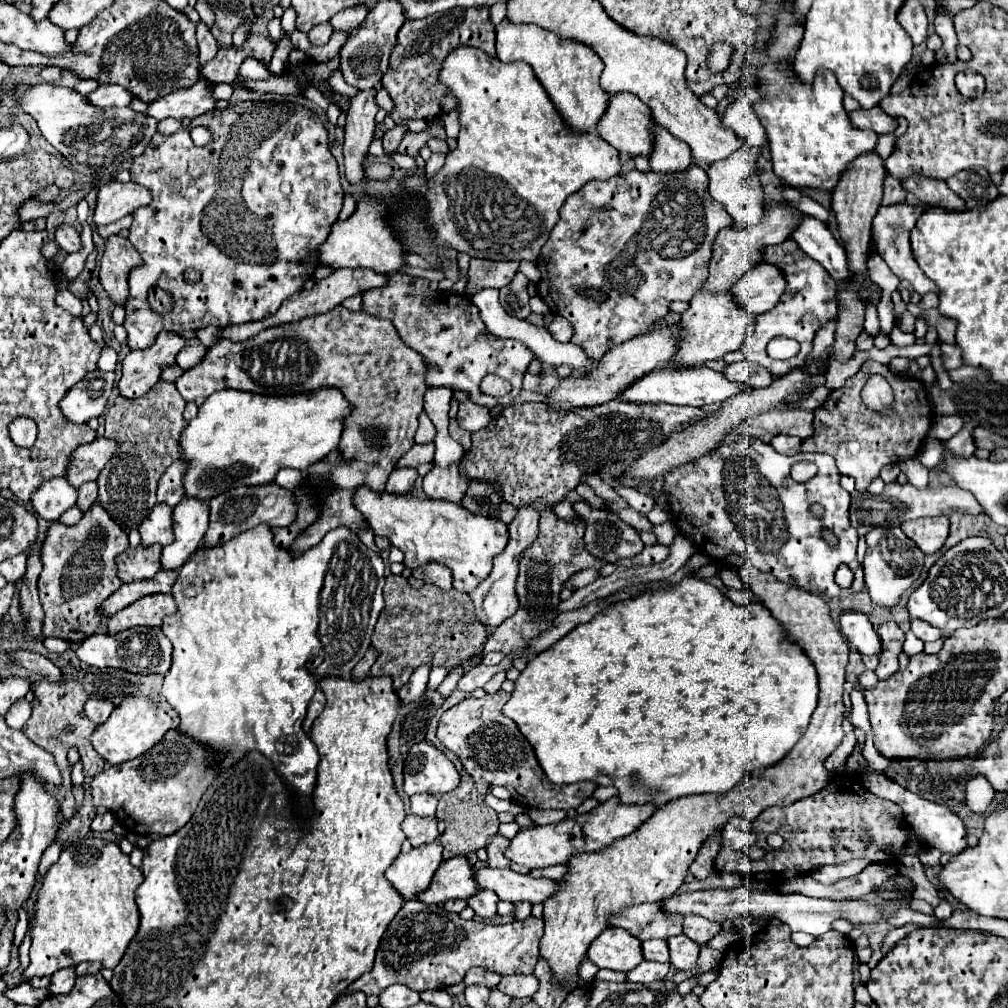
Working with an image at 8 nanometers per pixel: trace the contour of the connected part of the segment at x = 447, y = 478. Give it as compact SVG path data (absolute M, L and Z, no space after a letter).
M436 463L424 475L424 493L430 499L444 499L452 503L460 503L466 491L466 477L460 473L458 465L438 467Z

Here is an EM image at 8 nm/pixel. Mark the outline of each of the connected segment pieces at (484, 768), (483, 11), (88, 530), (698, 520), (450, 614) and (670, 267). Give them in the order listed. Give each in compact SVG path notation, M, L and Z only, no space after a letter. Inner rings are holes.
M498 691L494 695L486 695L482 699L468 697L448 709L438 725L438 739L456 753L456 757L462 761L464 769L472 775L476 785L502 785L510 791L512 799L524 809L576 809L584 799L588 799L594 789L598 787L592 781L580 781L572 785L546 785L546 775L534 755L532 745L524 739L524 735L518 731L516 723L502 715L504 703L510 699L510 693Z
M456 7L456 9L444 11L444 13L426 17L426 19L406 21L402 25L402 29L398 33L398 43L390 55L390 67L388 67L386 75L382 77L382 85L390 93L394 105L396 105L392 111L392 119L396 119L396 127L386 131L386 135L384 135L386 155L390 155L398 149L398 143L406 133L406 127L402 127L402 117L436 119L436 117L442 117L444 105L446 105L446 113L456 107L454 93L450 89L446 89L438 79L442 63L448 57L448 53L460 45L468 45L468 47L478 47L486 53L494 53L494 57L496 57L494 37L496 37L496 33L494 33L494 25L488 15L488 7L472 7L472 9Z
M94 503L84 511L76 525L62 525L54 521L44 537L40 561L42 573L38 577L38 593L44 609L42 635L60 637L70 643L82 643L100 625L98 607L122 583L116 575L116 555L128 549L128 533L110 519L110 515Z
M752 437L742 443L728 445L728 461L696 461L676 467L665 475L663 490L672 495L670 499L670 521L678 529L678 533L686 535L694 541L696 549L704 555L710 555L718 561L718 565L738 569L746 561L750 561L756 569L774 575L784 583L796 583L806 591L828 597L850 597L864 589L864 573L862 565L856 559L856 543L858 533L850 525L850 495L840 485L840 473L830 455L824 453L800 453L800 455L780 455L772 449L772 445ZM798 461L812 461L818 465L816 477L806 483L796 483L790 477L790 467ZM818 503L824 505L822 515L810 513L810 507ZM824 531L832 531L838 537L838 545L830 547L824 539ZM840 565L848 565L854 573L854 585L850 589L840 589L834 581L834 573Z
M388 575L384 585L384 609L374 627L372 645L378 649L378 659L372 665L372 675L390 675L394 689L400 689L422 663L456 667L464 657L472 657L482 651L486 643L486 631L476 623L472 599L456 589L444 593L436 585L424 585L422 589L410 587L402 575Z
M692 163L686 171L680 173L640 173L638 169L624 173L624 175L616 175L612 179L606 181L590 181L586 183L586 187L582 187L578 191L578 195L570 195L562 209L560 209L560 221L558 225L552 229L552 235L548 239L548 243L542 247L542 253L536 261L542 279L538 281L538 295L546 301L546 305L550 307L550 311L554 315L560 315L564 319L568 319L574 327L574 335L572 335L572 343L576 343L578 347L582 347L586 351L586 355L590 359L600 359L600 355L604 355L604 351L612 349L614 345L620 345L632 337L636 337L642 331L648 331L652 327L652 323L656 323L656 319L662 319L668 313L668 303L670 301L690 301L692 295L700 289L700 283L704 283L704 271L708 267L708 259L710 259L710 251L712 251L712 239L716 237L716 231L724 229L732 225L732 217L724 211L724 207L720 203L716 203L710 195L708 195L708 175L706 169L702 169L700 165ZM584 287L596 287L602 289L608 299L604 303L596 303L592 299L584 299L582 295L578 295L578 289Z

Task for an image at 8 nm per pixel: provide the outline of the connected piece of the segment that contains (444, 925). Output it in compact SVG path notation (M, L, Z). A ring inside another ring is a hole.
M410 899L388 925L376 951L374 967L352 981L346 993L362 991L366 995L380 995L384 987L394 983L402 983L418 993L426 989L446 989L448 985L460 983L472 967L484 967L502 975L534 973L542 935L542 919L528 917L506 925L490 925L474 919L464 921L456 913L440 909L438 905L424 905Z

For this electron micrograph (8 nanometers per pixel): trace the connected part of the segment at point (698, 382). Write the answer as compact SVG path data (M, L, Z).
M694 367L694 369L656 369L640 383L634 383L620 395L624 401L634 401L634 403L670 403L670 405L694 405L694 407L704 407L704 405L720 405L728 397L738 395L742 391L750 391L748 385L728 381L724 373L712 371L708 367Z

